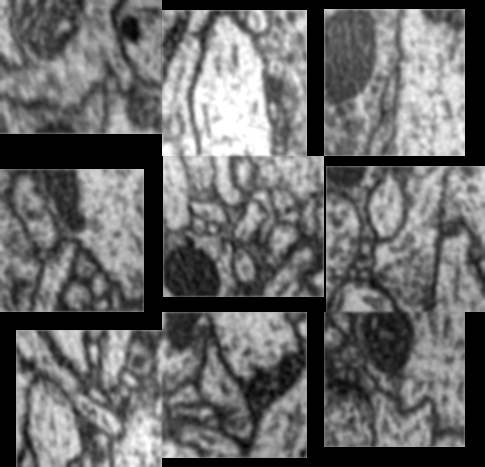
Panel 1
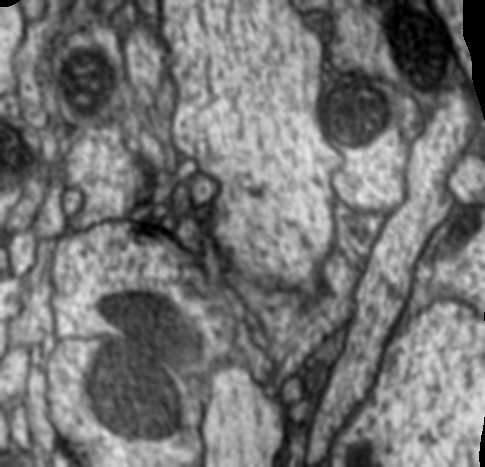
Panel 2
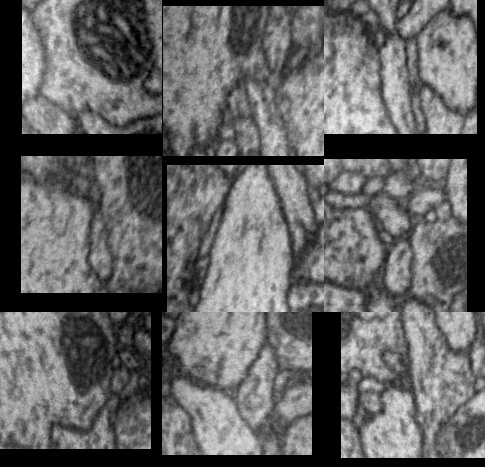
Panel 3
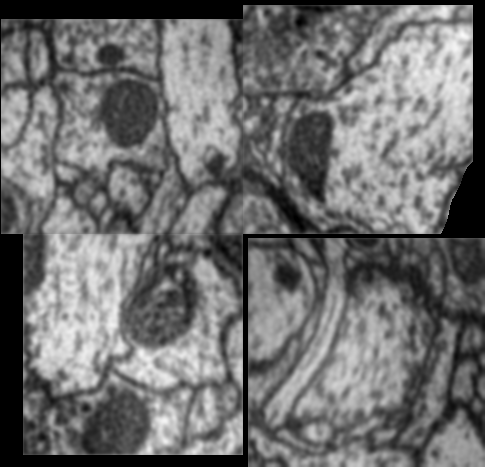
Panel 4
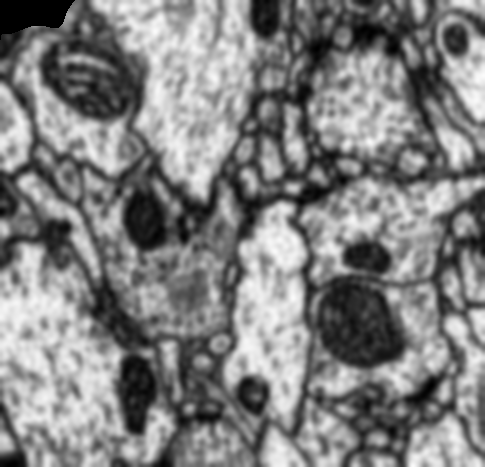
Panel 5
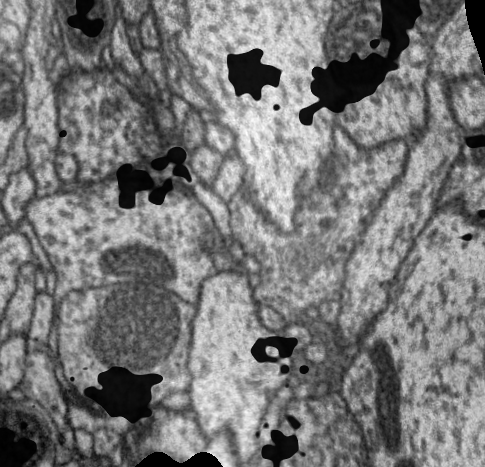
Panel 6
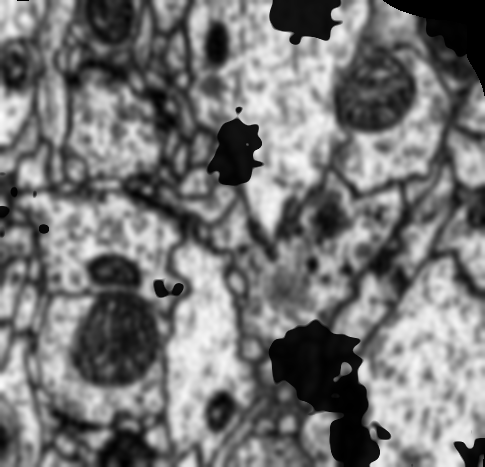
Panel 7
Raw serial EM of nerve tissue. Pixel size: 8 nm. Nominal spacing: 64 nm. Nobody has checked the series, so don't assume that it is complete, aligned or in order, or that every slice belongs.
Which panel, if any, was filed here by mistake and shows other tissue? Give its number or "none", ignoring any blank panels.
none

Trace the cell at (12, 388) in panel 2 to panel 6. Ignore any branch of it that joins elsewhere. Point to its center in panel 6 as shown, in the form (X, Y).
(17, 319)

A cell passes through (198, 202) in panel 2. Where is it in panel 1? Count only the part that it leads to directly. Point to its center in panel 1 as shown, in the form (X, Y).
(258, 21)

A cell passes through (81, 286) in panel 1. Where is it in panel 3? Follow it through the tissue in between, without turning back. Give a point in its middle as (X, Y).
(248, 142)

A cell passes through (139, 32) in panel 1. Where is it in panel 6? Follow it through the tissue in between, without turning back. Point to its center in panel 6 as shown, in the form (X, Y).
(473, 104)

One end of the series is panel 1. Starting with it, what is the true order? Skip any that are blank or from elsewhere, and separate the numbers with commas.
1, 3, 4, 5, 7, 6, 2

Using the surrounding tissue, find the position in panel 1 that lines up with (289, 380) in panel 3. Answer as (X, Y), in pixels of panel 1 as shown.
(194, 407)

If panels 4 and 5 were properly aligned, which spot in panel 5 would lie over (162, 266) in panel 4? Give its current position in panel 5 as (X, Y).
(83, 36)

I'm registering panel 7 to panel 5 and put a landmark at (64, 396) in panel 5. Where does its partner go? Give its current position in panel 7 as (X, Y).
(424, 405)

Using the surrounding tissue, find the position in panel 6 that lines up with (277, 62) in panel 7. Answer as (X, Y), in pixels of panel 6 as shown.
(253, 20)

